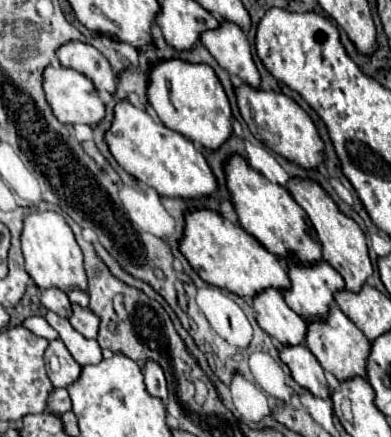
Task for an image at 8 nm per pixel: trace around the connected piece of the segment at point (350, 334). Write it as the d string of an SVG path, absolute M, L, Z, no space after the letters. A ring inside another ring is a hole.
M330 304L330 316L326 316L326 320L316 320L314 324L306 326L306 346L318 358L322 368L332 372L338 380L346 380L356 374L364 376L366 372L370 340L348 320L348 316L336 304Z

